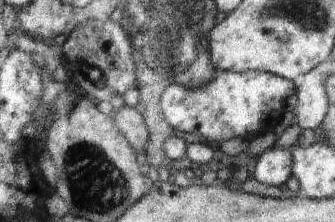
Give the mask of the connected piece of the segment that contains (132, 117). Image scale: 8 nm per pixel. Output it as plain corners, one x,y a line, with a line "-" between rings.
124,105
112,116
123,136
130,140
135,149
143,152
146,149
150,136
141,113
135,108

